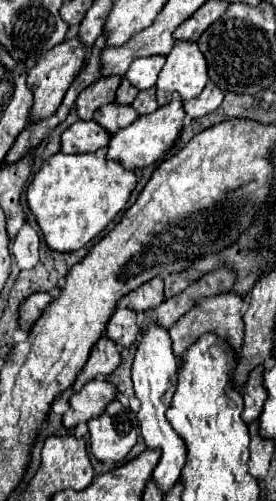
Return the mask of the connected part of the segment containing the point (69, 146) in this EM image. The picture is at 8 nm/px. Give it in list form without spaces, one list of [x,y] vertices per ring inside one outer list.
[[[78,120],[62,134],[62,152],[50,156],[28,186],[28,206],[36,214],[46,244],[56,252],[74,252],[94,240],[126,206],[136,188],[136,174],[106,158],[104,146],[108,142],[110,132],[100,128],[96,120]]]

